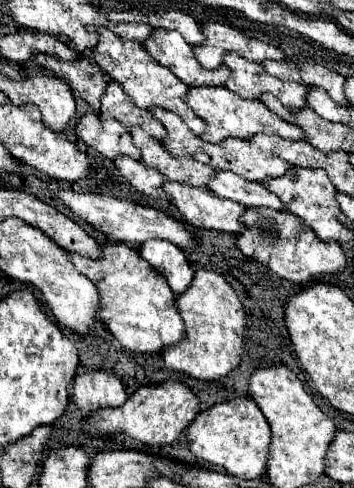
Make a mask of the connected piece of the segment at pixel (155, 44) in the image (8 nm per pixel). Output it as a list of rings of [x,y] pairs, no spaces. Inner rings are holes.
[[[152,29],[150,37],[142,43],[142,47],[156,59],[160,65],[168,67],[180,81],[186,85],[216,85],[222,87],[230,69],[220,65],[218,69],[202,69],[192,55],[192,47],[182,39],[180,33],[166,29]]]

